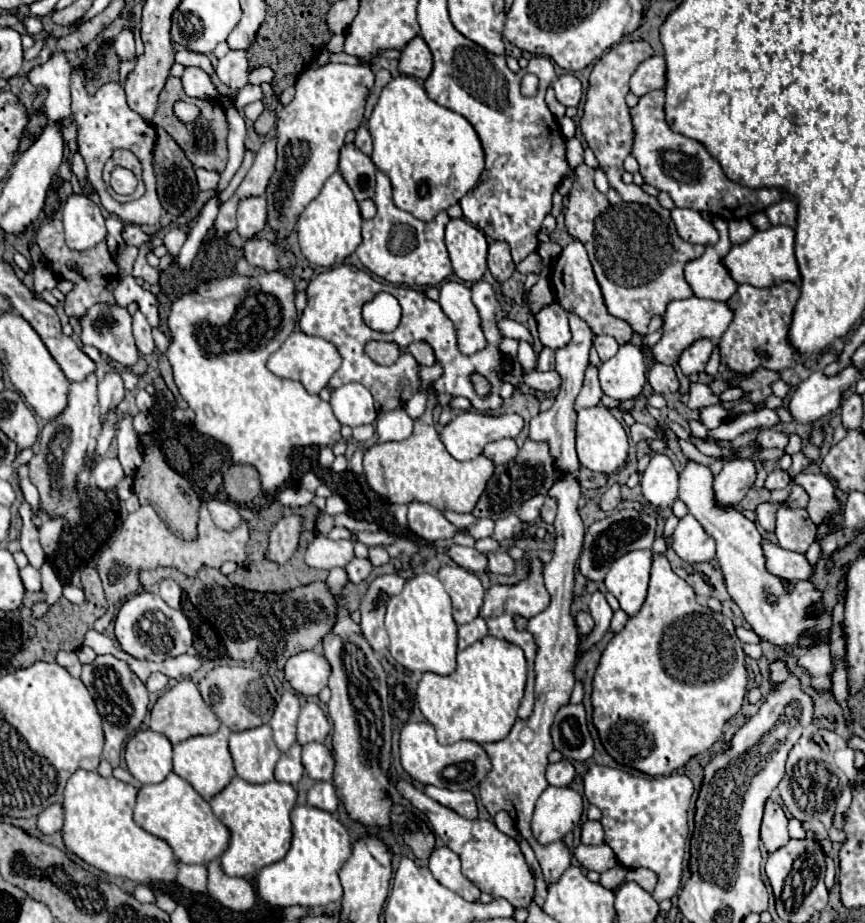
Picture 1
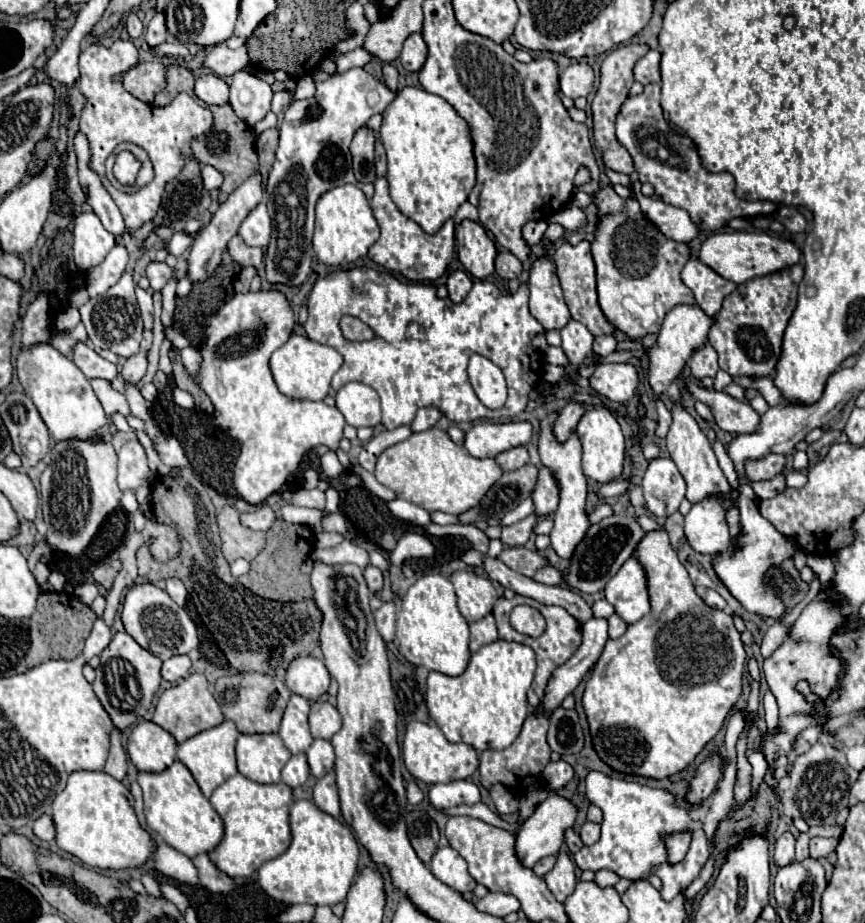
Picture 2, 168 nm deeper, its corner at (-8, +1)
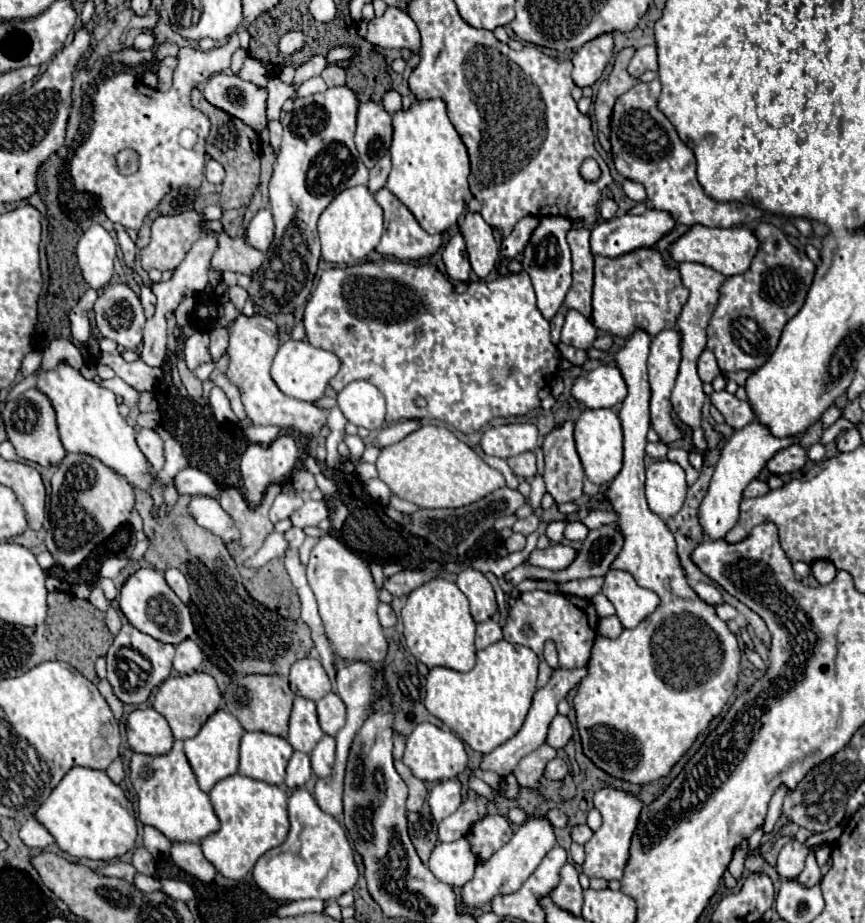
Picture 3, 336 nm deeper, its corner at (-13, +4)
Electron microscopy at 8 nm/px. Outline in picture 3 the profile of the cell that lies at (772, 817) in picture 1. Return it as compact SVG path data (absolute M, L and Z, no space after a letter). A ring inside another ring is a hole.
M790 840L784 844L784 848L778 854L778 864L776 870L782 880L796 880L800 872L804 870L806 856L810 854L808 846L800 844L798 840Z

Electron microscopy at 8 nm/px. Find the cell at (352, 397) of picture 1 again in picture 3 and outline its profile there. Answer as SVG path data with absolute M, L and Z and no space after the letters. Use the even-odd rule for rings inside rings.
M364 380L348 384L338 394L338 408L342 410L348 422L364 426L370 432L380 430L384 424L384 414L386 414L384 396L376 386Z

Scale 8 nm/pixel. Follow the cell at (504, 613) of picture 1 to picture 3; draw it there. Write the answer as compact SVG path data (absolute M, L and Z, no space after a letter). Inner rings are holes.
M532 590L532 592L522 592L514 606L508 612L508 622L504 626L504 638L506 642L512 644L526 644L532 648L538 658L540 658L540 674L538 674L538 688L542 688L554 670L546 664L542 648L546 640L554 640L558 648L558 658L560 666L566 669L582 668L590 660L590 650L596 640L598 630L598 614L594 610L592 600L570 596L570 594L560 594L560 592L542 592L542 590Z

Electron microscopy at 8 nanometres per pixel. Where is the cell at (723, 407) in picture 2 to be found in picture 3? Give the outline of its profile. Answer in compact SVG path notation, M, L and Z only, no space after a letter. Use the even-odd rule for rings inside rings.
M726 390L712 392L710 400L726 418L726 424L730 424L734 430L740 430L754 420L754 412L750 404L746 400L738 400L734 394L728 394Z

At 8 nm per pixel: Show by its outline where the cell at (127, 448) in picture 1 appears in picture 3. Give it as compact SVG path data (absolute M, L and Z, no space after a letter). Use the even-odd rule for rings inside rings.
M102 354L102 358L98 360L102 364L108 364L116 376L120 376L126 384L130 384L132 388L140 390L140 392L152 392L156 386L156 378L162 374L160 368L152 368L148 364L144 364L142 360L138 362L126 362L120 354L112 356L112 354Z

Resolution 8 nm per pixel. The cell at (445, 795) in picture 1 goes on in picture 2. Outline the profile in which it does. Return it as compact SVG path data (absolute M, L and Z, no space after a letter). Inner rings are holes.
M473 781L437 783L429 789L429 801L435 809L449 809L455 805L475 805L481 801L481 793Z

